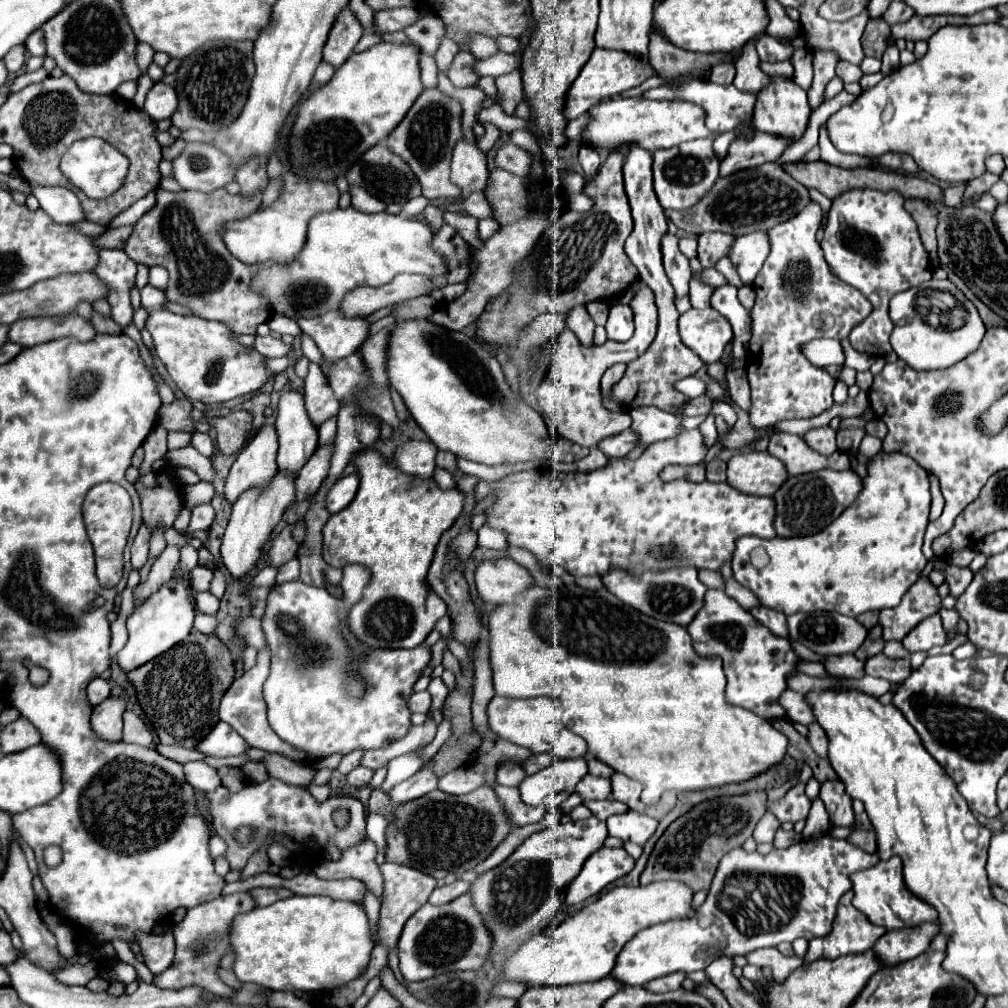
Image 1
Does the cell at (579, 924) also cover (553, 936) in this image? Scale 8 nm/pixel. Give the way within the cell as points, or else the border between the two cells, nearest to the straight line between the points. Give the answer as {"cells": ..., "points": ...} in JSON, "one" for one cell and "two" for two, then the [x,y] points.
{"cells":"one","points":[[566,929]]}

